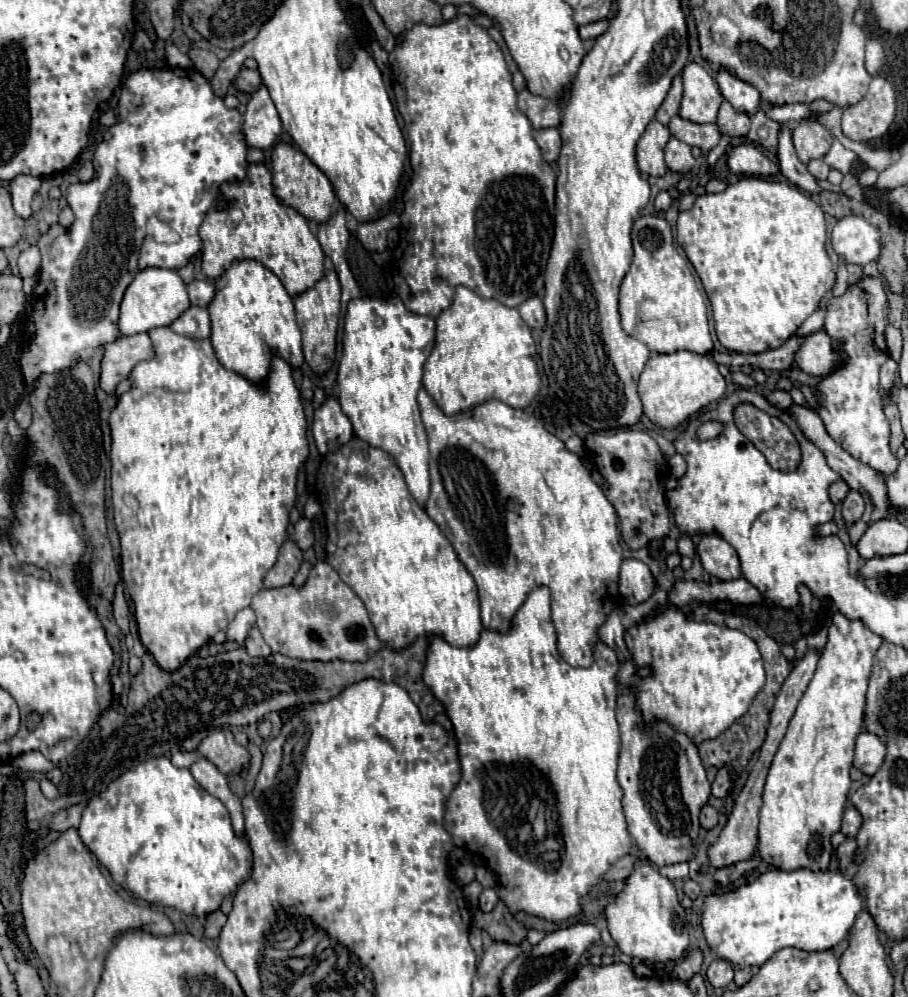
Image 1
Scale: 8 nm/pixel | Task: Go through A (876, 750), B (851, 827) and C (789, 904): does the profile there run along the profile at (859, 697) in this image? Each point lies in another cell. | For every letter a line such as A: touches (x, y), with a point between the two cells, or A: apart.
A: touches (854, 748)
B: touches (841, 817)
C: touches (796, 869)

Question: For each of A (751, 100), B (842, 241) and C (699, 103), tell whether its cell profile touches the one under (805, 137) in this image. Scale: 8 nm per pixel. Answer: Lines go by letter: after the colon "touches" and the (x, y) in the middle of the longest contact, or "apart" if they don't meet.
A: apart
B: apart
C: apart

